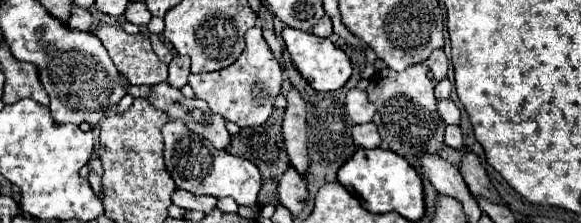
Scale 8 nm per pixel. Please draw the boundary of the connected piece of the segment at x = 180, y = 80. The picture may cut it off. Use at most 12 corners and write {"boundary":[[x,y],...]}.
{"boundary":[[175,55],[167,83],[181,89],[191,73],[189,57]]}

